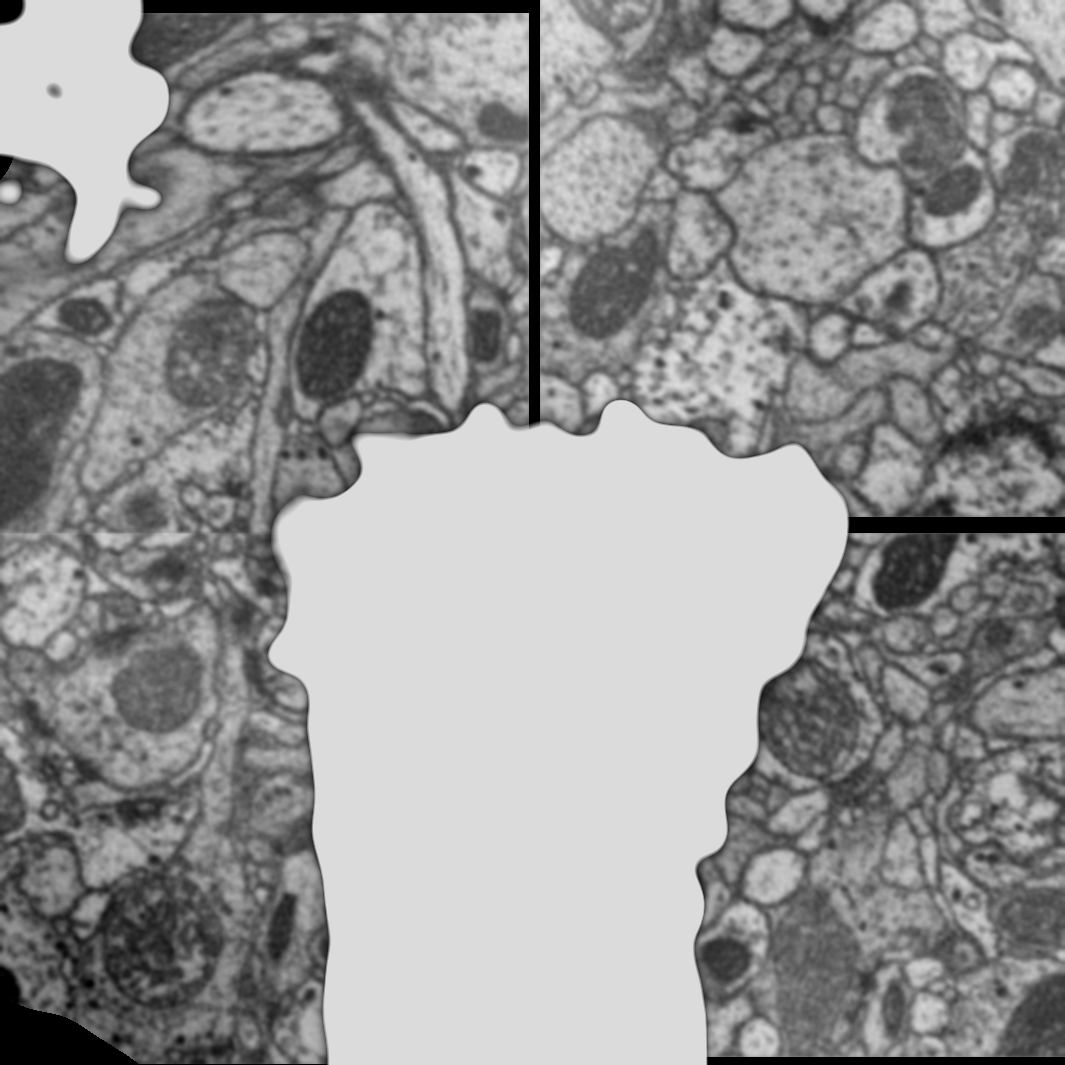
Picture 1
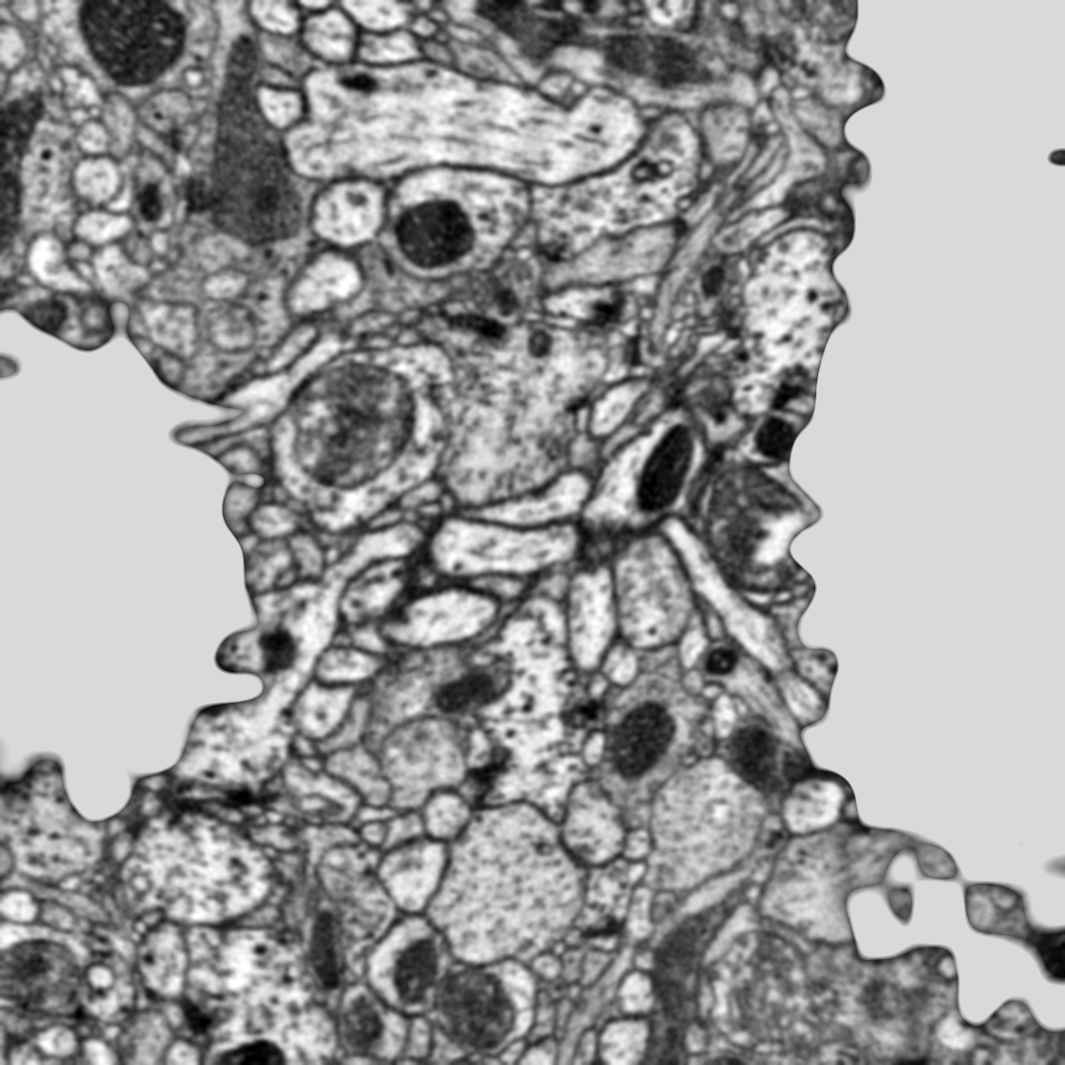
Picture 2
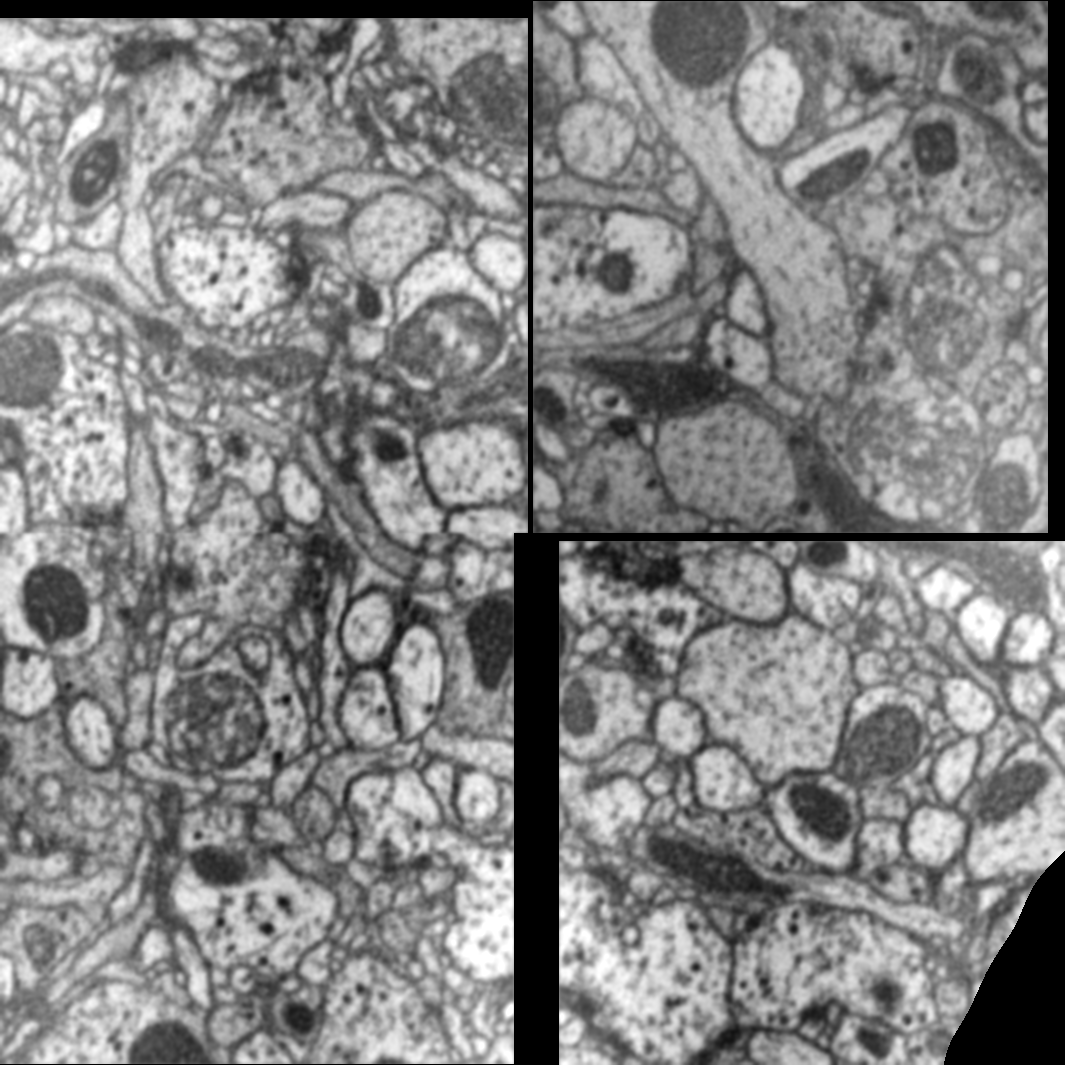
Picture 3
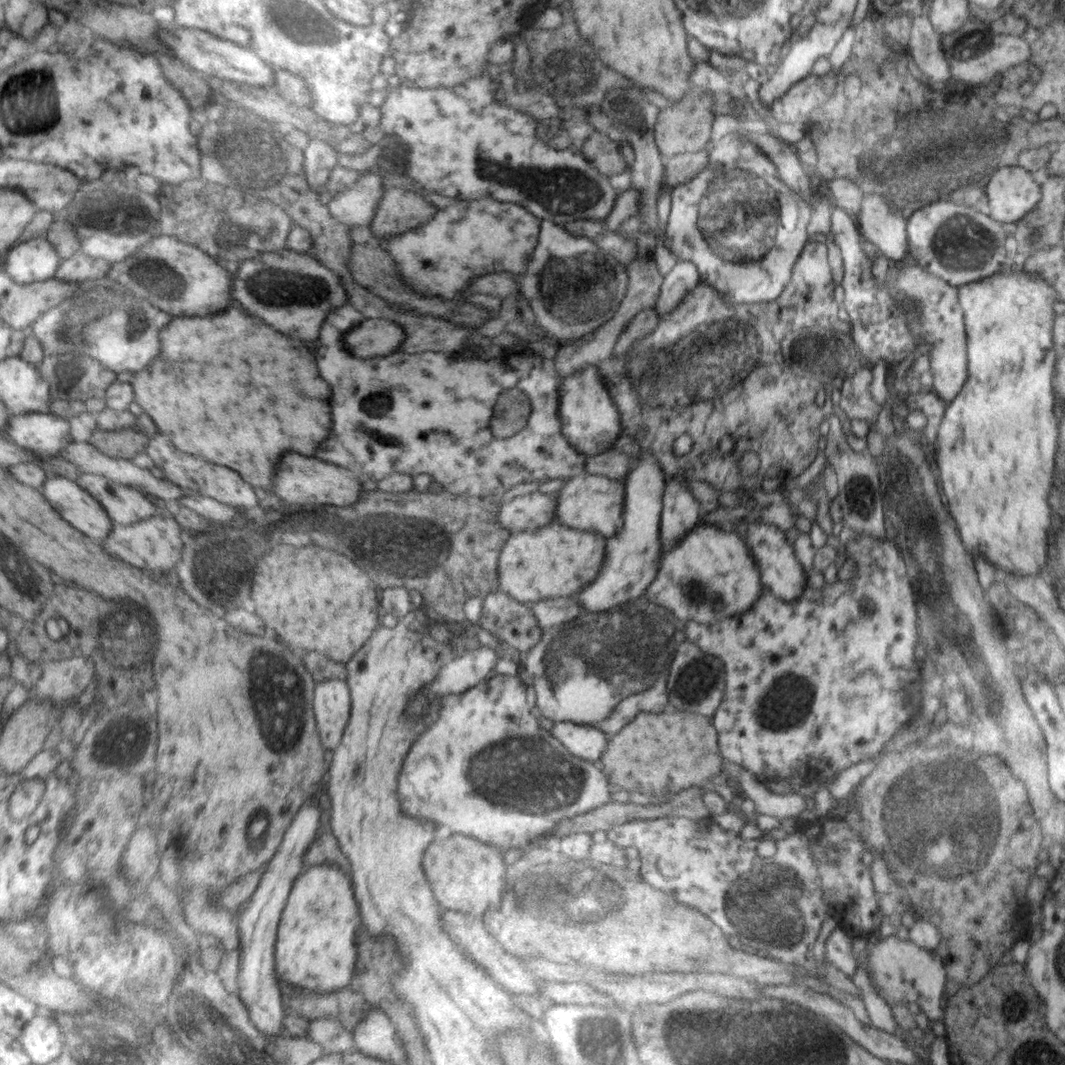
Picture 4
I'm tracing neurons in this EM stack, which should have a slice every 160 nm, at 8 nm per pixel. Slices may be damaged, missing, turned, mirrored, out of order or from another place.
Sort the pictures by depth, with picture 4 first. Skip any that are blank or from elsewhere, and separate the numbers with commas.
4, 1, 2, 3

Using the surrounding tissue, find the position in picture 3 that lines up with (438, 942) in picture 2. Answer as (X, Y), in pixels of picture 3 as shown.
(794, 773)

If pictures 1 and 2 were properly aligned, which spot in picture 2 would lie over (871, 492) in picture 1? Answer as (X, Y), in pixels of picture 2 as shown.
(337, 688)

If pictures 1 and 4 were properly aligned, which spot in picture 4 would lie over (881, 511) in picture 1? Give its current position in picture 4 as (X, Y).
(519, 225)

